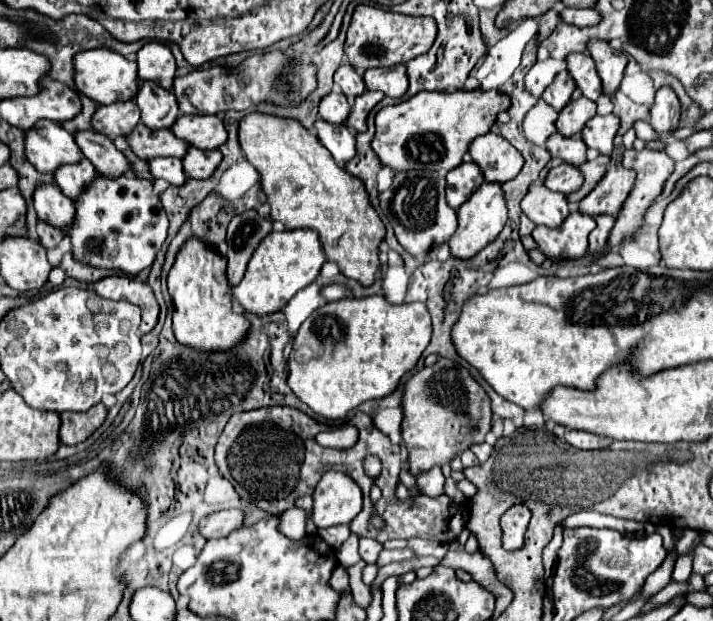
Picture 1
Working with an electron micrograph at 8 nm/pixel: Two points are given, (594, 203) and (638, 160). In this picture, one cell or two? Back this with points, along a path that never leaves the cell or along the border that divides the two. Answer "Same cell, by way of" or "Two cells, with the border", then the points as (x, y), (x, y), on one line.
Two cells, with the border (616, 218), (620, 214), (626, 199), (630, 196), (637, 177), (637, 173), (634, 170), (623, 166), (625, 150)

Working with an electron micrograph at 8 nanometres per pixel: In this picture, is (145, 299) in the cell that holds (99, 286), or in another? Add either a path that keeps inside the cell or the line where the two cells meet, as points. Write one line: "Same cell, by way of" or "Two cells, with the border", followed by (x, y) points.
Same cell, by way of (125, 285), (130, 289)

